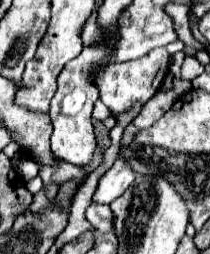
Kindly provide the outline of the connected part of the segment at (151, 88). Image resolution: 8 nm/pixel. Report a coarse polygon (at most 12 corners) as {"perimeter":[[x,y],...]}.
{"perimeter":[[165,47],[111,63],[95,81],[113,117],[161,88]]}

